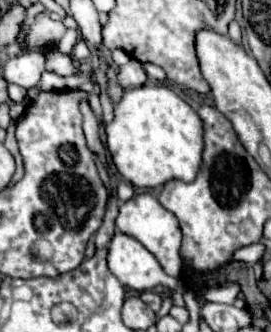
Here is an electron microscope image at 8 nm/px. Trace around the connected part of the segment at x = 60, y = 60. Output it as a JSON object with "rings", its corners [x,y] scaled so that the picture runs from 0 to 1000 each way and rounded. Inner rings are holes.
{"rings":[[[203,130],[181,136],[181,172],[173,172],[173,196],[166,196],[173,214],[188,220],[210,220],[210,226],[277,226],[277,202],[269,202],[269,184],[255,166],[225,166],[210,148],[203,148]]]}

